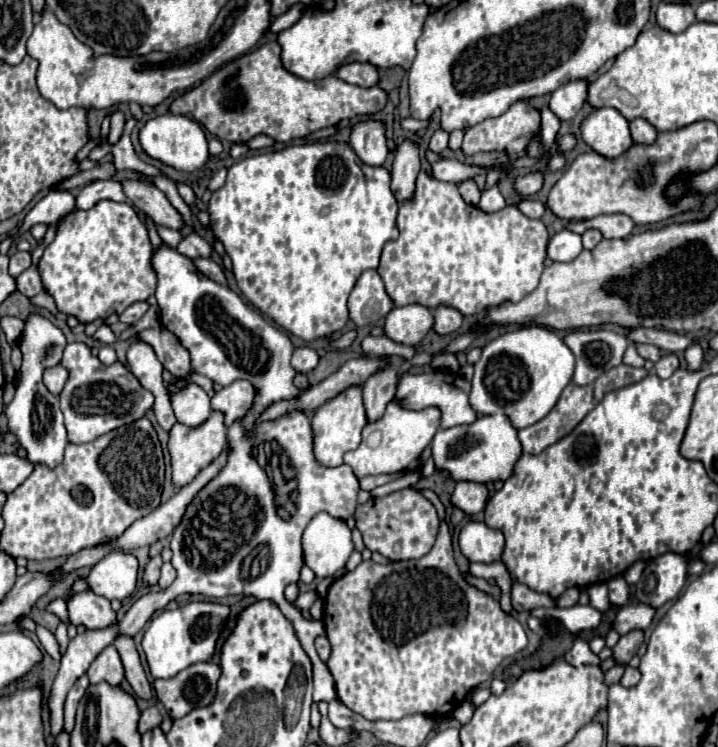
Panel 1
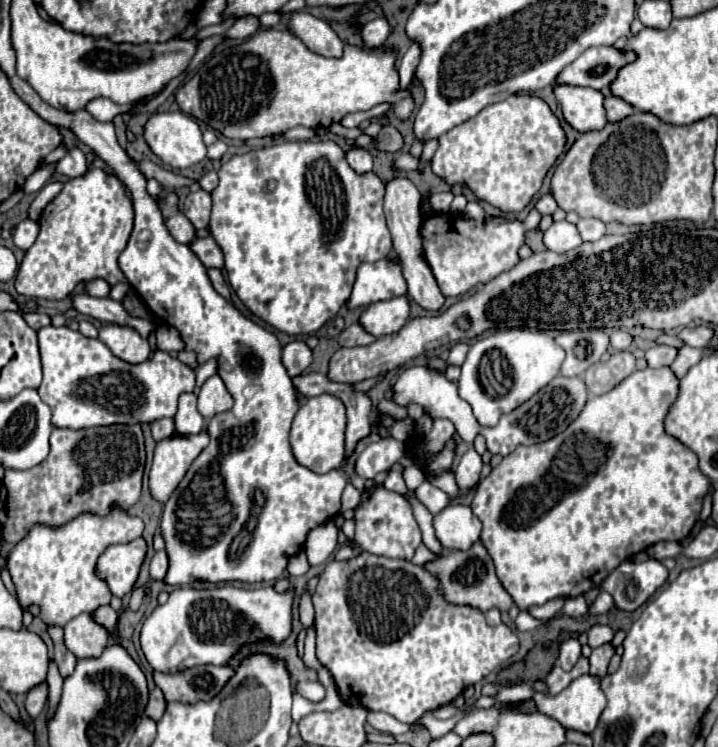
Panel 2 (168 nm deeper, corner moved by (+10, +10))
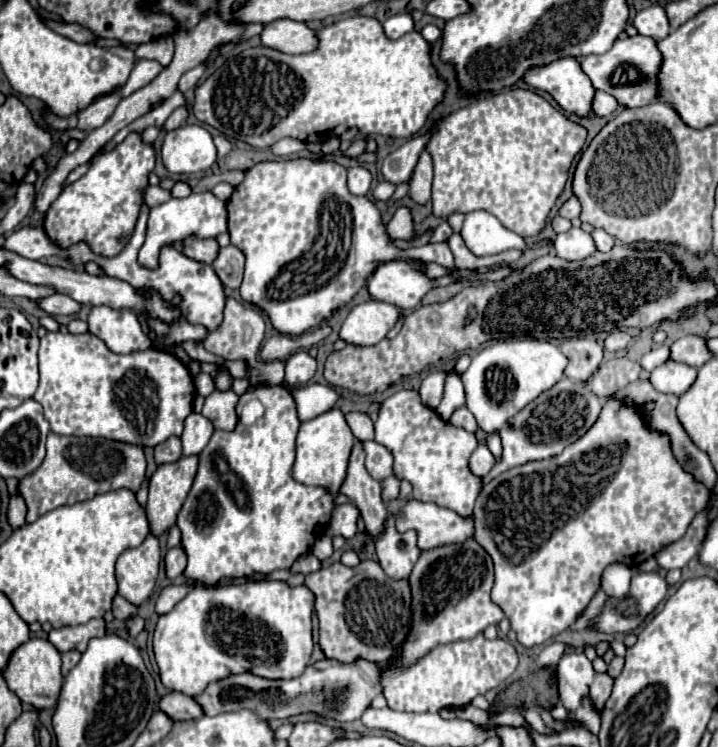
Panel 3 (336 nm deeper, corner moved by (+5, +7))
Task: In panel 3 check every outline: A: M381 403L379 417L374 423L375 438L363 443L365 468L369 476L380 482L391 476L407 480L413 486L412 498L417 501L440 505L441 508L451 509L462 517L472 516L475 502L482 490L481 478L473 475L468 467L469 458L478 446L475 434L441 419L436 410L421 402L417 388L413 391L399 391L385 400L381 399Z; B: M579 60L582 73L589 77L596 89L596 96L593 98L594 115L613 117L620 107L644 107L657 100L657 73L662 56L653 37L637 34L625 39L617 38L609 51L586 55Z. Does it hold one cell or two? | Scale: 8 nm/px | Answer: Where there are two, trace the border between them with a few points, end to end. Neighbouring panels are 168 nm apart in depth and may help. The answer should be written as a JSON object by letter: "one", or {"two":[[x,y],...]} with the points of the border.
{"A":{"two":[[374,440],[380,442],[392,454],[392,471],[394,475]]},"B":{"two":[[596,90],[610,94],[621,106]]}}

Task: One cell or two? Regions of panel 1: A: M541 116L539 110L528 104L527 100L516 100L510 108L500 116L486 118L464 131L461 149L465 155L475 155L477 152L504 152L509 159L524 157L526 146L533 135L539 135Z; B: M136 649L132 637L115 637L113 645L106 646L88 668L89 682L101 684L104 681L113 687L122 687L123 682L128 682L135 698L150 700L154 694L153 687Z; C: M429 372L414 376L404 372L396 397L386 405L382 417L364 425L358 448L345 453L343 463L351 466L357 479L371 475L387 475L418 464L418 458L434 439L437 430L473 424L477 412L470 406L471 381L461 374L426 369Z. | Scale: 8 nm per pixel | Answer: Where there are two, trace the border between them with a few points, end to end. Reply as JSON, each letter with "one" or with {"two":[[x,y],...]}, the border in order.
{"A":"one","B":{"two":[[113,644],[121,660],[126,681]]},"C":{"two":[[395,399],[399,399],[405,406],[410,408],[435,406],[441,413],[441,426]]}}

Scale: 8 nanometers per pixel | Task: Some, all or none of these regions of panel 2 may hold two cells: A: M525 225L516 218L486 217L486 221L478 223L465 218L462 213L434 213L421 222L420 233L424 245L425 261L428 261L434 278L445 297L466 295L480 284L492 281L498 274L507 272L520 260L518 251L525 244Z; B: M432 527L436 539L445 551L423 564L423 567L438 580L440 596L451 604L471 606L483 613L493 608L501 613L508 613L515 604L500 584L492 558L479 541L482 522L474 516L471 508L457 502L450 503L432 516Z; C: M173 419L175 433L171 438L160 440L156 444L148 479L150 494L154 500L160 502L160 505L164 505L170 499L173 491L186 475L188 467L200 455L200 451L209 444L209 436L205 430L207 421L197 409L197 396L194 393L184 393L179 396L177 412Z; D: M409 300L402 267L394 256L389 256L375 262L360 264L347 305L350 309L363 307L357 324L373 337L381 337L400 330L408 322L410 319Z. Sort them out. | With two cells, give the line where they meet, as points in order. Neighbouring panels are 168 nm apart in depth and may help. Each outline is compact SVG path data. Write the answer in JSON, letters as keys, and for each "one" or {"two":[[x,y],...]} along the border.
{"A":"one","B":{"two":[[478,541],[474,541],[466,549],[445,549]]},"C":{"two":[[204,430],[190,435],[175,433]]},"D":{"two":[[406,295],[374,301],[363,307]]}}

